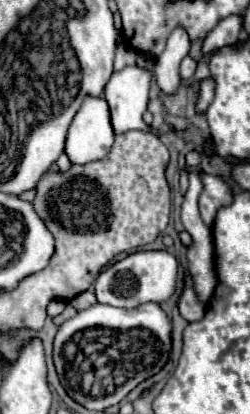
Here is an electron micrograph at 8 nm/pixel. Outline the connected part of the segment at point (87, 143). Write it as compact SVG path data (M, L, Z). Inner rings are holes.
M85 97L69 127L65 153L71 163L85 165L103 159L113 145L113 137L107 101L101 97Z

